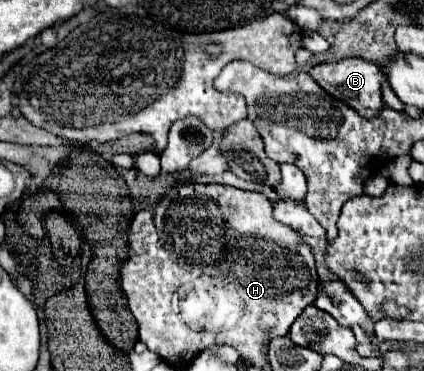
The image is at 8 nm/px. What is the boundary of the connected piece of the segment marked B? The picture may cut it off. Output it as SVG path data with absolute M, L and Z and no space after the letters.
M344 58L340 62L324 62L324 64L316 64L308 70L308 74L334 98L342 100L344 104L348 104L350 108L354 108L362 118L372 118L378 114L378 110L382 108L382 80L386 80L386 76L382 74L382 70L374 64L368 62L364 58Z

